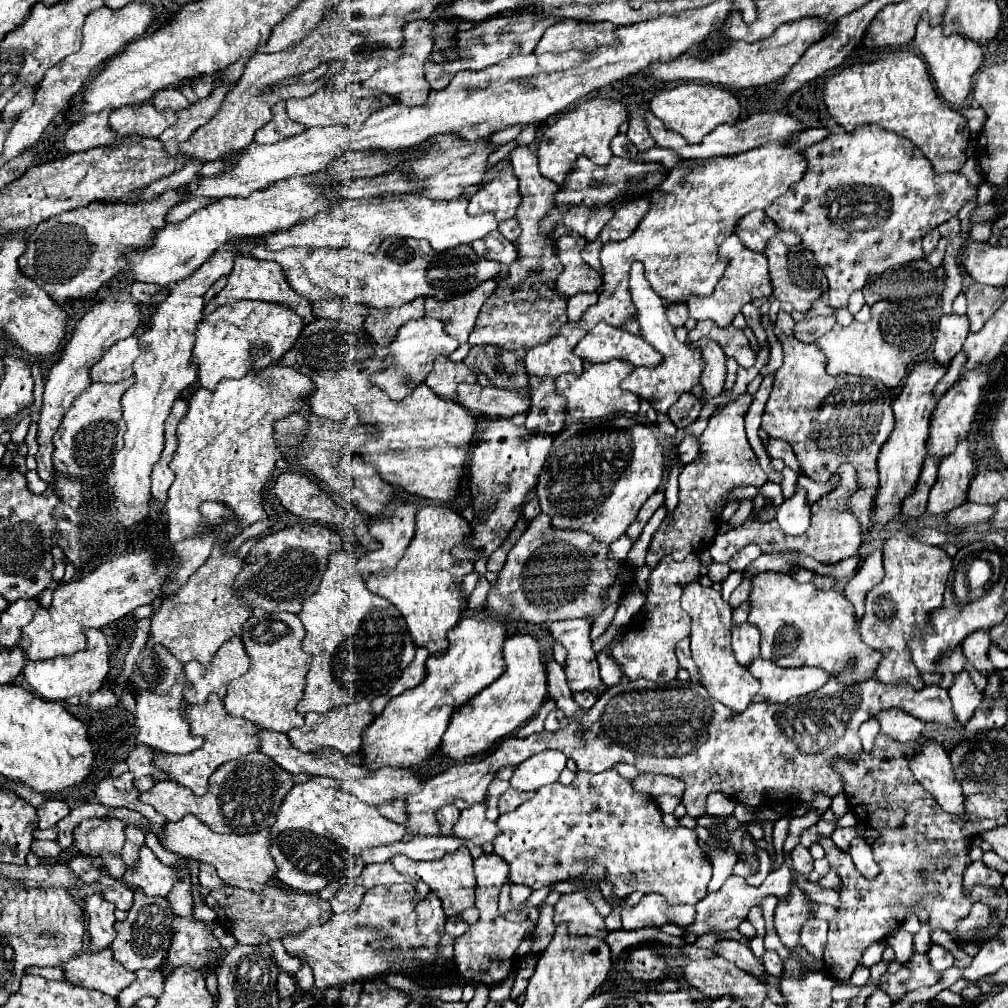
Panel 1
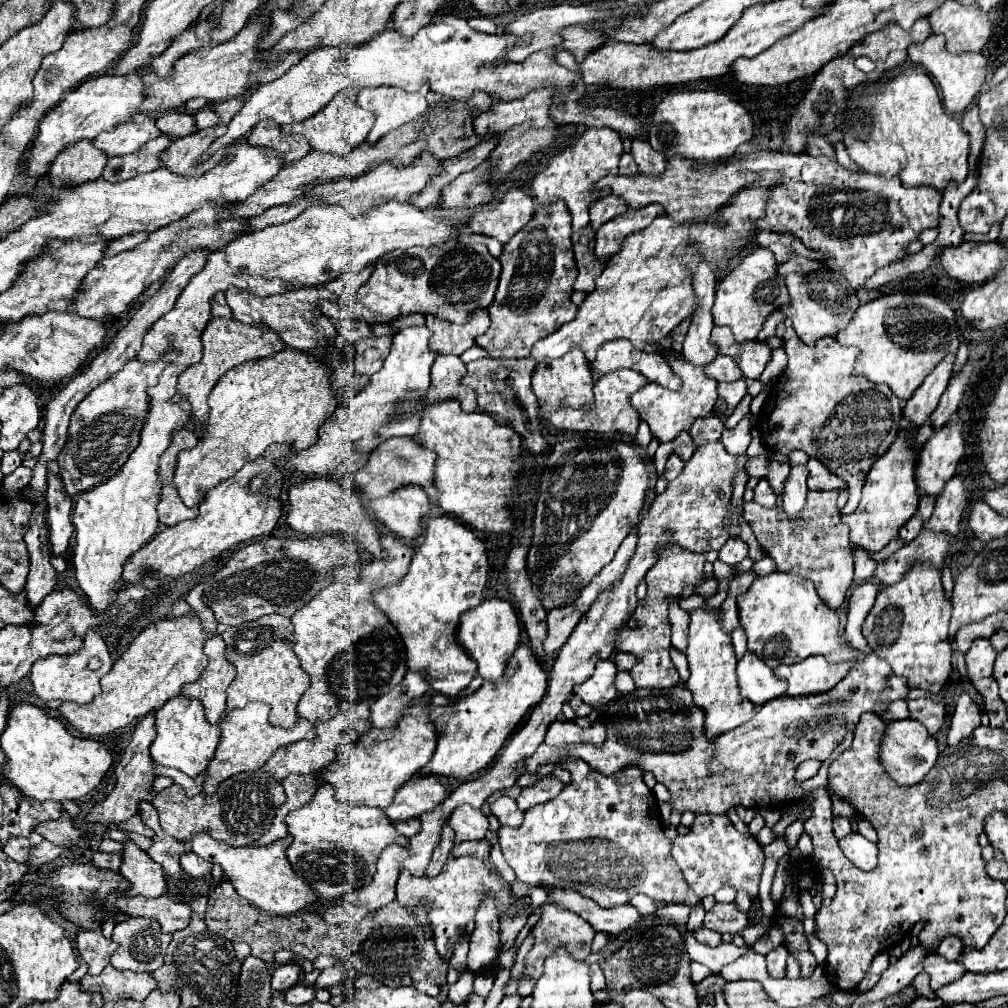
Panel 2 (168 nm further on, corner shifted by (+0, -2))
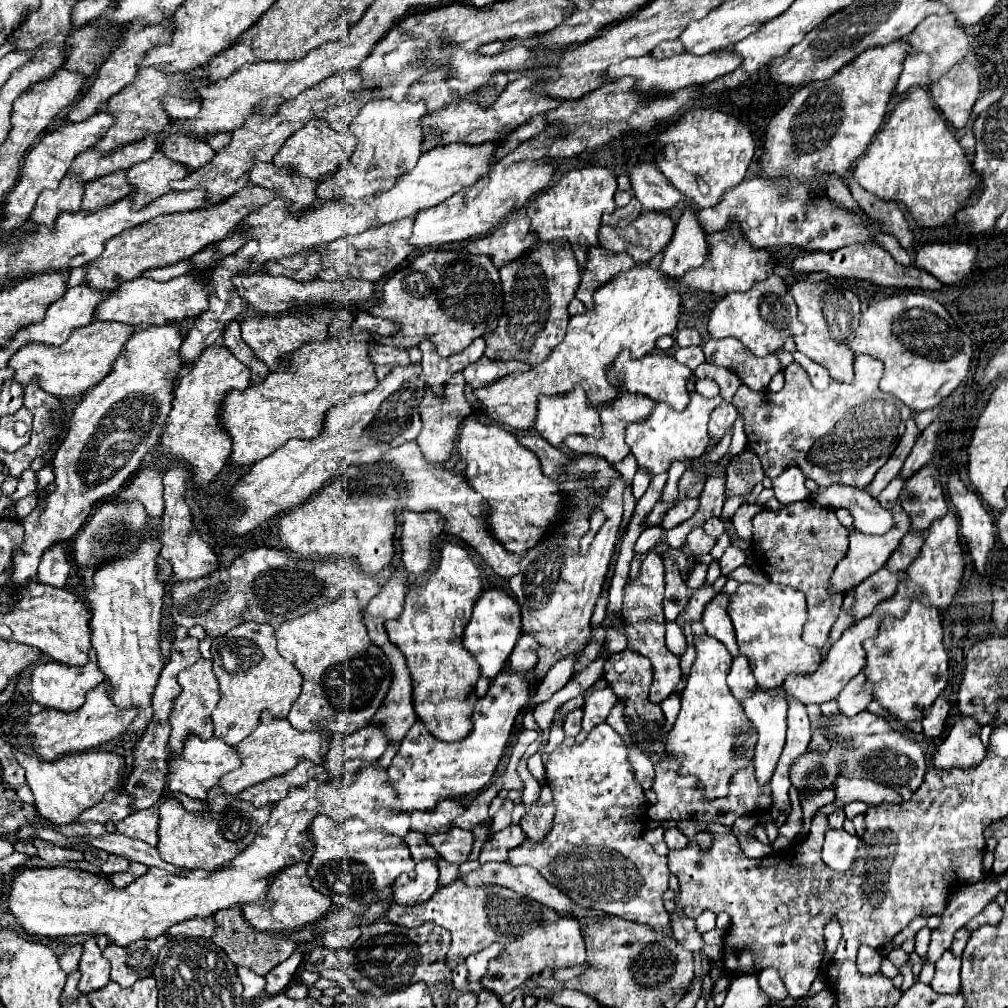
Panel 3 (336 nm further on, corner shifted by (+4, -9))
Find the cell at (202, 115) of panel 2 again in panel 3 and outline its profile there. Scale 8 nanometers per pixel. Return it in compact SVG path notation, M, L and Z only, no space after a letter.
M218 132L216 136L206 136L206 142L208 142L214 150L220 150L220 148L224 148L224 146L230 142L230 134L228 134L228 132Z

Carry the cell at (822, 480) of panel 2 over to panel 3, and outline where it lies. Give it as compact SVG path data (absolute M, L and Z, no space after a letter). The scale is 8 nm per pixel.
M830 484L828 488L814 490L812 498L820 498L818 504L828 504L830 508L846 508L854 518L854 528L866 534L882 534L888 532L894 524L892 514L884 510L868 490L844 486L844 484Z

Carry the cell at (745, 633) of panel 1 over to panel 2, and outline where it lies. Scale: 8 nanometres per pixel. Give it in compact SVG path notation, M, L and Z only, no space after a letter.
M748 651L738 663L738 687L742 697L752 701L754 705L764 705L772 699L784 697L788 683L776 677L764 661Z

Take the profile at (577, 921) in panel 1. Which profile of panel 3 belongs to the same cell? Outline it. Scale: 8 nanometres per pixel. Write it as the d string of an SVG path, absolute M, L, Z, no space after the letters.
M456 878L454 882L440 886L432 898L428 898L422 904L416 906L404 906L404 904L390 904L388 918L394 924L404 924L406 928L416 928L424 922L434 922L442 928L446 928L452 934L450 952L446 956L446 966L454 970L458 964L466 960L466 956L480 952L480 948L486 948L492 942L502 942L506 946L503 953L491 960L488 972L482 978L482 984L486 990L492 990L498 996L508 994L516 986L524 984L528 978L538 976L546 966L550 968L570 968L576 964L586 962L586 948L582 940L580 922L572 916L558 916L550 908L540 906L534 900L516 896L516 892L500 886L482 886L472 888L464 884L464 878Z

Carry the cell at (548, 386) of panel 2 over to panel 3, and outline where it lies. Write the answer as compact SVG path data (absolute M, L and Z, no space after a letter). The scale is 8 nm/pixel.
M574 388L568 396L540 396L534 426L552 446L560 446L568 434L602 434L598 408L588 404L582 388Z

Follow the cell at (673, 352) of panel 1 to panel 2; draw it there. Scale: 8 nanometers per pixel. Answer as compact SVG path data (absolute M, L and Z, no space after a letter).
M664 355L666 361L670 361L672 369L676 375L682 377L682 389L680 391L670 391L670 389L664 389L660 385L652 385L648 383L644 389L636 391L632 397L630 397L630 403L632 407L638 411L640 419L648 423L652 435L658 439L658 443L668 443L668 441L674 441L682 431L690 431L694 419L698 417L706 417L708 413L714 411L714 403L718 399L718 383L714 379L708 379L702 371L702 367L694 367L690 365L688 361L680 361L680 359L674 359L672 355Z

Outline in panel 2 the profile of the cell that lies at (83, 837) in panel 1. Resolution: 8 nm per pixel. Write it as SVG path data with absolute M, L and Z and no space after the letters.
M150 711L142 717L142 721L136 725L134 729L134 735L132 735L132 741L128 743L126 751L124 751L124 759L116 765L114 769L114 775L116 775L116 787L110 795L106 795L104 801L100 801L92 811L90 815L86 817L88 823L102 823L110 829L118 827L118 823L126 821L128 817L136 815L138 813L138 805L146 799L146 801L152 801L152 783L156 779L156 773L154 773L154 759L150 755L150 745L152 741L156 739L156 727L154 727L154 721L156 721L156 711Z

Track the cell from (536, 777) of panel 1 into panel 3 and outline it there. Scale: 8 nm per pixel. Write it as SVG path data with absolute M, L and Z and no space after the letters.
M542 804L542 806L530 806L524 818L520 820L520 828L530 840L542 840L544 834L552 828L554 818L554 804Z

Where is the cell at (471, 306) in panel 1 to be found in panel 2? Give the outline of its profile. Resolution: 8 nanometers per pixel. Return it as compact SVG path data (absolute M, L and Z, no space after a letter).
M488 309L472 313L466 325L452 325L448 321L438 321L436 317L426 317L426 327L432 331L430 349L438 355L462 355L466 349L476 345L476 337L484 335L490 327Z

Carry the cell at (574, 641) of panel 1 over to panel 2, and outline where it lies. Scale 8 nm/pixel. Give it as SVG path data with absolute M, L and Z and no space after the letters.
M598 661L594 675L584 681L582 685L576 685L574 695L578 695L586 705L592 705L594 709L608 705L610 701L616 699L616 665L612 661Z

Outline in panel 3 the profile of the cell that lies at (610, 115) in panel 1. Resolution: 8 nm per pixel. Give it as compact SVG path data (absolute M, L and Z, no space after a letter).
M594 164L594 166L584 166L584 168L580 168L580 170L568 170L568 172L562 174L562 178L560 178L554 186L550 186L550 188L544 190L544 192L538 192L538 194L530 200L530 204L528 204L528 218L532 220L532 232L536 232L536 234L538 234L542 240L546 240L546 242L568 240L568 242L572 244L572 250L574 250L574 254L576 254L576 258L578 258L578 264L580 264L580 268L582 268L582 264L586 262L586 248L588 248L590 244L598 244L598 228L600 228L600 224L602 224L602 214L604 214L604 212L614 212L614 208L616 208L616 204L614 204L614 192L616 192L616 174L614 174L614 168L612 168L612 166Z

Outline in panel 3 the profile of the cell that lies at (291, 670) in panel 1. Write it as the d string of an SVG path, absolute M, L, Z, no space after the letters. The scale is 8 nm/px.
M244 622L212 642L214 674L222 692L222 698L212 712L214 736L224 740L228 746L238 744L256 728L262 710L270 710L272 716L286 718L300 696L302 676L298 668L286 662L276 650L274 632L276 630L268 624Z

